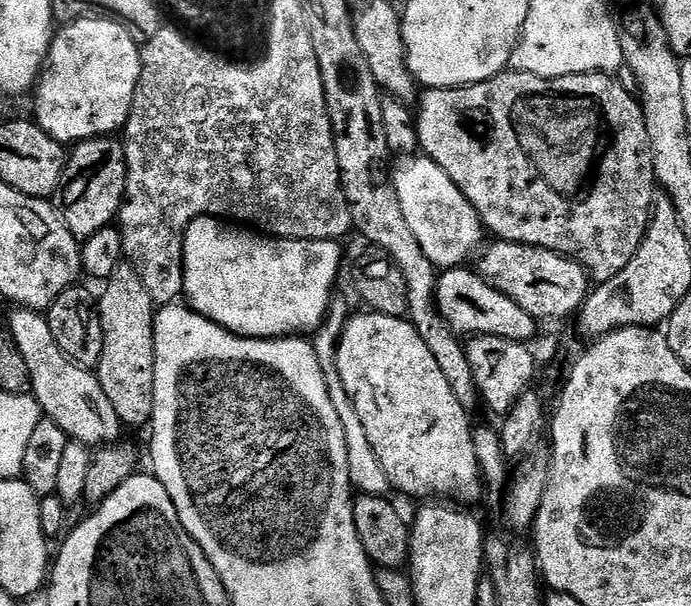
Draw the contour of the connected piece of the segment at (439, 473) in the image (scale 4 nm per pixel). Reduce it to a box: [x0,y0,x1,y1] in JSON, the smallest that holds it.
[334,311,482,506]

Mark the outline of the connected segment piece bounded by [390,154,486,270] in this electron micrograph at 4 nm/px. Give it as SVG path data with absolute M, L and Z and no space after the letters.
M416 154L411 158L401 159L399 163L397 168L395 165L390 179L398 196L402 215L410 225L410 230L414 230L418 246L422 246L422 254L426 254L426 258L430 258L430 262L440 270L461 267L472 255L473 259L485 243L484 236L486 237L484 223L480 221L480 215L474 210L474 206L470 206L458 186L454 186L446 170L442 170L442 166L438 166L427 156Z

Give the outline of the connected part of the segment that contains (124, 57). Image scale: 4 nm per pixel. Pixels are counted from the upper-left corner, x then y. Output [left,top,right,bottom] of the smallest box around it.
[34,18,142,146]

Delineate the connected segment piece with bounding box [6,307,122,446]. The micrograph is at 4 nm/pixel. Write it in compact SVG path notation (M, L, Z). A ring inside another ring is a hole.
M13 307L11 311L6 331L14 338L18 350L22 350L32 379L31 395L40 403L41 413L62 426L69 441L89 446L117 443L121 439L122 425L118 414L114 414L114 406L110 406L102 391L95 371L80 367L64 353L58 342L54 342L47 315L33 312L31 308Z

